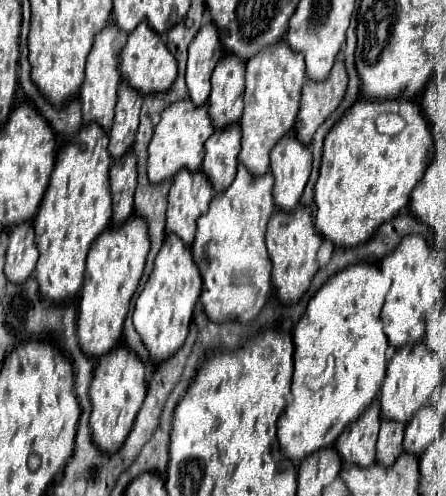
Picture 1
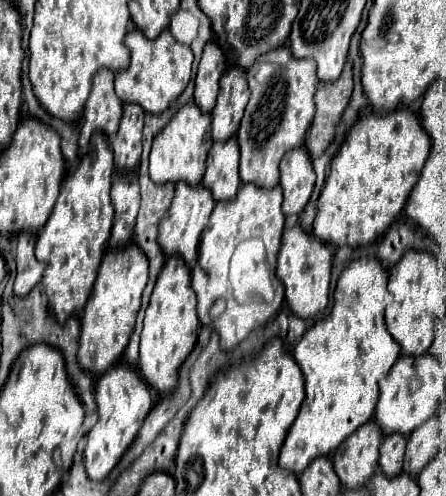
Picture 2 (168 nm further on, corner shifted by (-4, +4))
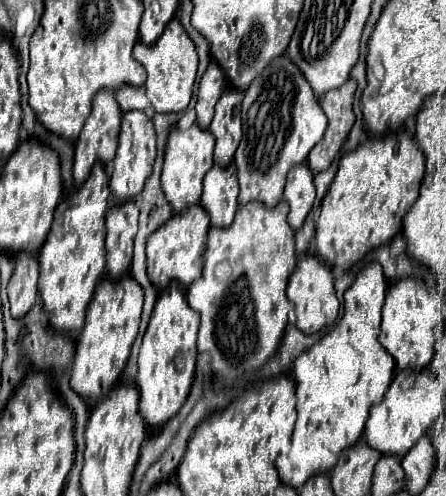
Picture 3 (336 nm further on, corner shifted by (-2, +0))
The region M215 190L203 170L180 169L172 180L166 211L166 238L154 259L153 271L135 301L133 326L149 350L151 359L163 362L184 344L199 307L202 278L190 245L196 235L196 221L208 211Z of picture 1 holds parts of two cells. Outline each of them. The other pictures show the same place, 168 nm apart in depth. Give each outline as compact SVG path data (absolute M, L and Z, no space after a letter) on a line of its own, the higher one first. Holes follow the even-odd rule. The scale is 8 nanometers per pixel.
M180 169L172 180L166 211L166 234L178 235L190 246L196 235L196 221L208 211L215 190L203 170Z
M174 233L166 234L163 246L154 259L153 271L135 301L133 326L149 350L151 359L163 362L172 357L184 344L193 318L199 307L202 278L190 246Z

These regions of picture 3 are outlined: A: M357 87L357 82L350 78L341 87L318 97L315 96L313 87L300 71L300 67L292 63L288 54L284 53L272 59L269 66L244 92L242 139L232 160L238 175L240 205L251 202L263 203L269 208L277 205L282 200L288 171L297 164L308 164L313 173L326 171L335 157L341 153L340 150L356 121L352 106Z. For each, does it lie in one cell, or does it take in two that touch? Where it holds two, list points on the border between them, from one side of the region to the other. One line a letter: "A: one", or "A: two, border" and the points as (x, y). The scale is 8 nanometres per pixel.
A: two, border (319, 97), (320, 109), (326, 117), (327, 123), (321, 138), (308, 152), (306, 162)

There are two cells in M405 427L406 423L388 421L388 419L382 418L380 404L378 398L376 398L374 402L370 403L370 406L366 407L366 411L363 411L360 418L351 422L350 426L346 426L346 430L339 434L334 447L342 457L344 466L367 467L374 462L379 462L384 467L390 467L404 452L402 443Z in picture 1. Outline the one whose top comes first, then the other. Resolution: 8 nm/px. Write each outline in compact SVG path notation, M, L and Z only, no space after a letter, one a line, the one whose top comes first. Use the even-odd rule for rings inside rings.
M378 398L366 407L360 418L346 426L346 430L339 434L334 444L335 450L342 457L344 466L357 465L367 467L376 462L376 443L382 414Z
M382 418L376 443L376 462L390 467L403 454L402 446L406 423L388 421Z

